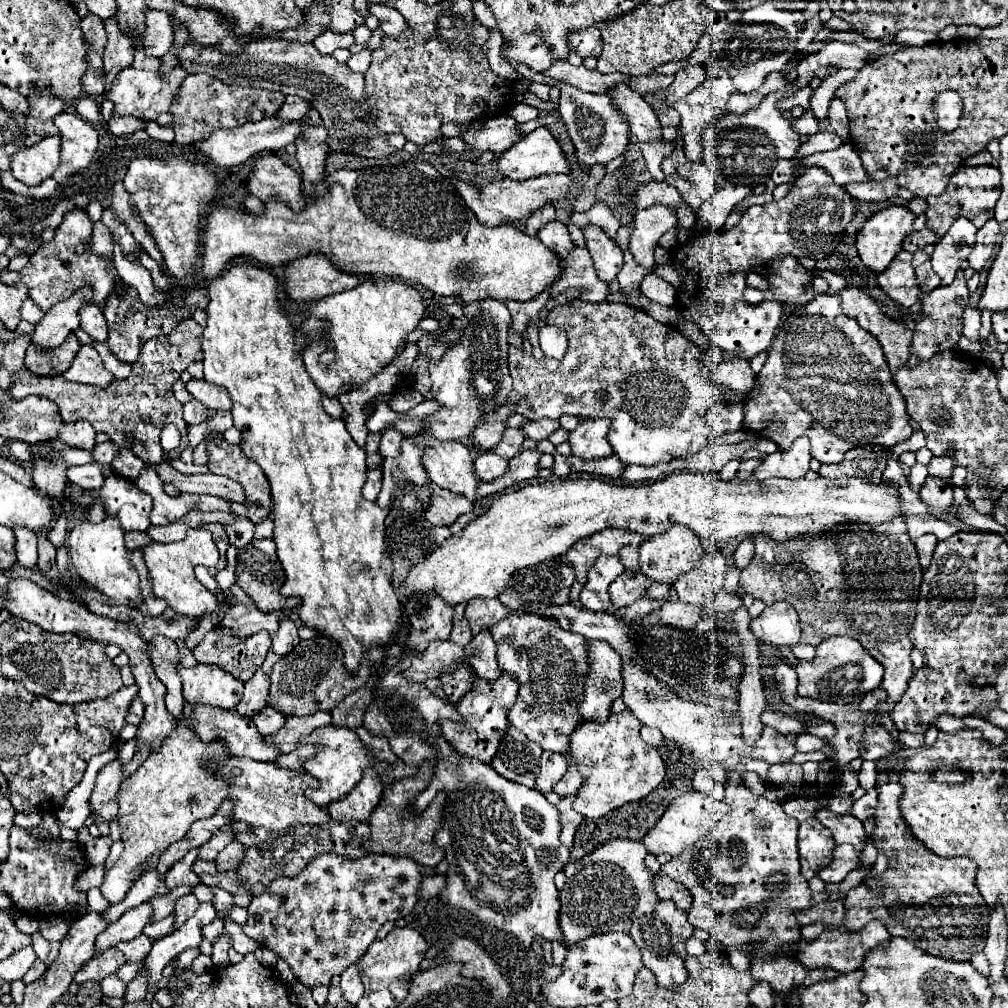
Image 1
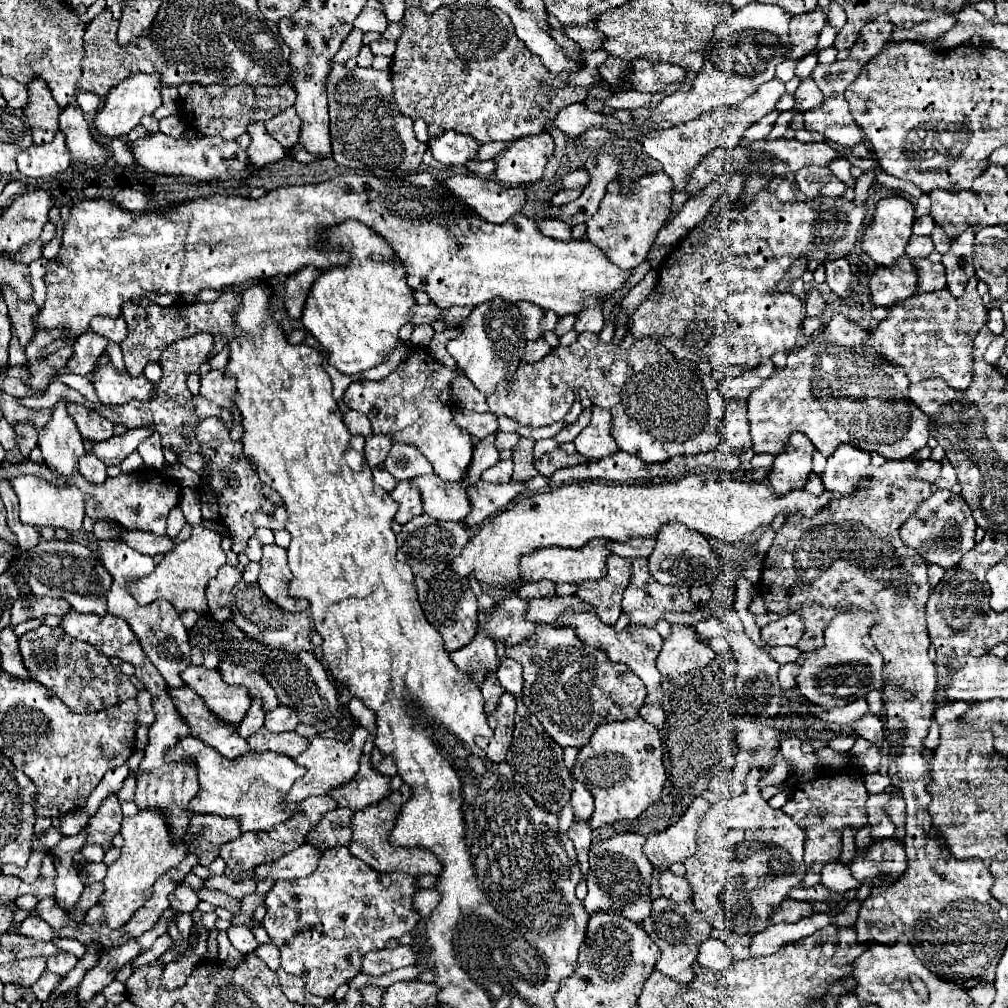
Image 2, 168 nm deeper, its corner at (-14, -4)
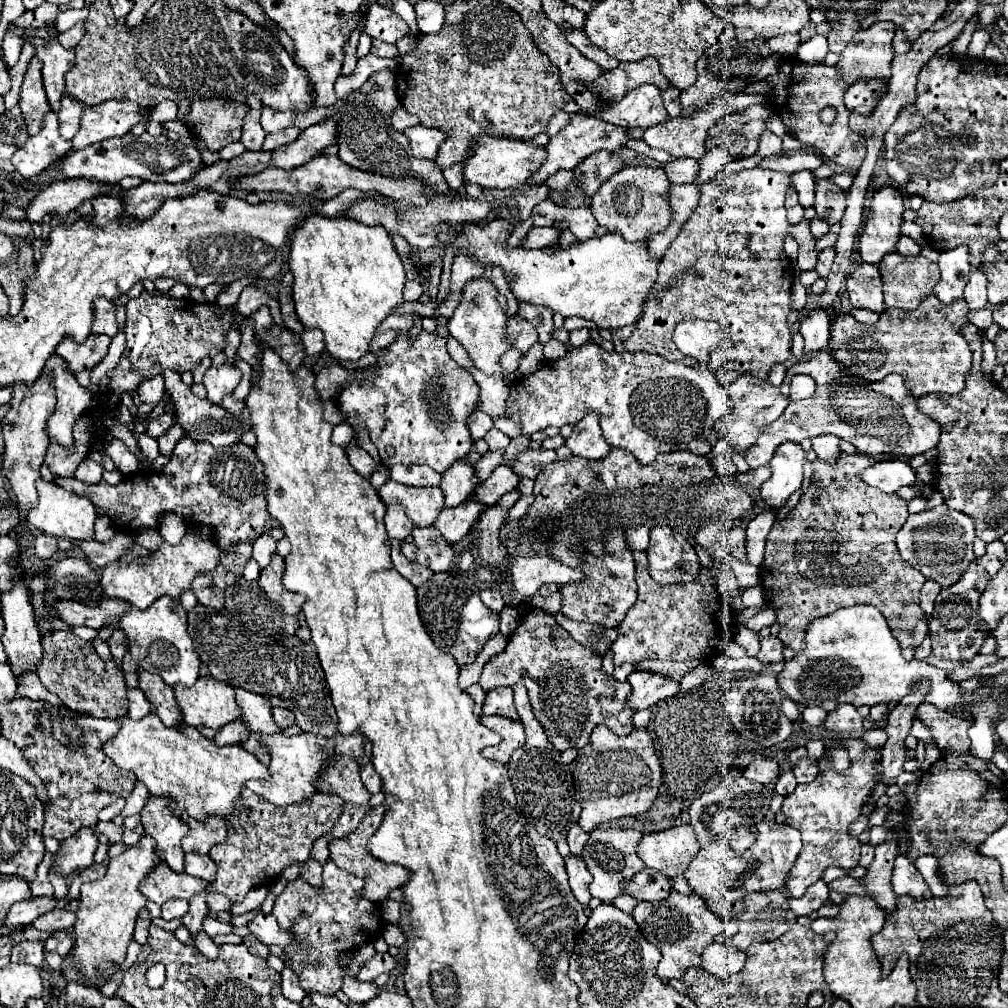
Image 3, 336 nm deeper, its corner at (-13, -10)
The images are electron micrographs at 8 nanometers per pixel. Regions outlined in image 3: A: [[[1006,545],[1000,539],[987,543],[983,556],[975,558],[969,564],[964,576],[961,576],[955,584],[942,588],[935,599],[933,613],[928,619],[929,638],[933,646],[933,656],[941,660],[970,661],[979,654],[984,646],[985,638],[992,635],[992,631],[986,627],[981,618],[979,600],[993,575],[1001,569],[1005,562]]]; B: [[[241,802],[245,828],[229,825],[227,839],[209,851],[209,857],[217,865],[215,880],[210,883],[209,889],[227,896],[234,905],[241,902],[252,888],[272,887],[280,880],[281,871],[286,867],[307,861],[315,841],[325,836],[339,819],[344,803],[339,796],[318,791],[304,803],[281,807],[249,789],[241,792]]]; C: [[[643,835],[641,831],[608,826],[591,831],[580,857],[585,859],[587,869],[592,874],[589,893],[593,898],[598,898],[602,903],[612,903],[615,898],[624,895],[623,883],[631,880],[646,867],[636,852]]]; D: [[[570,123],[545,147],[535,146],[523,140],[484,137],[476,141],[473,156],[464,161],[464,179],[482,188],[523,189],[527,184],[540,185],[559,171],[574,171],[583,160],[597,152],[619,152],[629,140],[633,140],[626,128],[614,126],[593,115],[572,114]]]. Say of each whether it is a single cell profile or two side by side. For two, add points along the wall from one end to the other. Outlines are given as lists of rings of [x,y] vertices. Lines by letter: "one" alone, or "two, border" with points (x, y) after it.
A: one
B: one
C: one
D: two, border (545, 147), (543, 162), (539, 169), (527, 179), (528, 183)

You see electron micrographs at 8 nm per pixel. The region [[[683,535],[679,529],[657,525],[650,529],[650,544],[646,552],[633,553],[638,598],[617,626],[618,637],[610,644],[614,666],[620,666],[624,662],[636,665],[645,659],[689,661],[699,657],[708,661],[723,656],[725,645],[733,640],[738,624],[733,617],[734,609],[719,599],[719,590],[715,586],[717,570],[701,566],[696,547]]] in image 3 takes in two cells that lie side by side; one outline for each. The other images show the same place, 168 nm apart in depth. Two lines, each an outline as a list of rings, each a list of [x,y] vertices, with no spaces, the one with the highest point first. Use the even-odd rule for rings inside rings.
[[[667,525],[650,529],[650,544],[646,550],[648,572],[654,582],[662,585],[693,583],[702,572],[701,562],[694,547],[681,530]]]
[[[646,552],[633,553],[635,564],[635,581],[638,598],[629,608],[624,620],[617,626],[618,637],[610,644],[614,656],[614,666],[630,662],[636,665],[645,659],[671,659],[676,661],[689,661],[694,657],[703,660],[712,660],[716,656],[723,656],[725,645],[735,636],[738,624],[733,617],[734,609],[721,602],[718,588],[715,586],[715,568],[702,567],[701,575],[693,583],[662,585],[653,581],[648,572],[648,559]]]

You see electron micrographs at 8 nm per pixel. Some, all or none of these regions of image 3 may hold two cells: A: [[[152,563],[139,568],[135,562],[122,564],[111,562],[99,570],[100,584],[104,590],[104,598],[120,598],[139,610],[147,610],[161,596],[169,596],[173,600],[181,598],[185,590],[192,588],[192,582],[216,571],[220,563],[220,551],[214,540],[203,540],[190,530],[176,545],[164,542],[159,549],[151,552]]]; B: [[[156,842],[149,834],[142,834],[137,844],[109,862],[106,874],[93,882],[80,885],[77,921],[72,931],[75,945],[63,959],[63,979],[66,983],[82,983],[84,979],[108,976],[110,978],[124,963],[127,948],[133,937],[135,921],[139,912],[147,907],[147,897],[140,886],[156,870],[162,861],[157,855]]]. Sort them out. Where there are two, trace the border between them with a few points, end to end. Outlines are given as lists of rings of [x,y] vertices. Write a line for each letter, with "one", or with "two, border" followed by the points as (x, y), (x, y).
A: one
B: one

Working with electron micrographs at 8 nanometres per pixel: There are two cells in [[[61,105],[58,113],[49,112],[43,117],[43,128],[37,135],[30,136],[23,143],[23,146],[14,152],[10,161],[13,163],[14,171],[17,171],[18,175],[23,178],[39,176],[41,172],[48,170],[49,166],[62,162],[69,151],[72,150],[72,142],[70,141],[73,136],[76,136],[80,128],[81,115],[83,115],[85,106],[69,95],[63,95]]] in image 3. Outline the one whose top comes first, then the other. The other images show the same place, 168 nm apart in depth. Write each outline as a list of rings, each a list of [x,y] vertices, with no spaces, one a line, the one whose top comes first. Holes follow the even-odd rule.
[[[63,95],[58,112],[59,133],[64,140],[71,141],[80,128],[84,105],[72,96]]]
[[[49,112],[42,121],[41,131],[36,136],[30,136],[10,160],[14,171],[25,179],[39,176],[49,166],[59,164],[72,150],[72,142],[60,136],[58,113]]]

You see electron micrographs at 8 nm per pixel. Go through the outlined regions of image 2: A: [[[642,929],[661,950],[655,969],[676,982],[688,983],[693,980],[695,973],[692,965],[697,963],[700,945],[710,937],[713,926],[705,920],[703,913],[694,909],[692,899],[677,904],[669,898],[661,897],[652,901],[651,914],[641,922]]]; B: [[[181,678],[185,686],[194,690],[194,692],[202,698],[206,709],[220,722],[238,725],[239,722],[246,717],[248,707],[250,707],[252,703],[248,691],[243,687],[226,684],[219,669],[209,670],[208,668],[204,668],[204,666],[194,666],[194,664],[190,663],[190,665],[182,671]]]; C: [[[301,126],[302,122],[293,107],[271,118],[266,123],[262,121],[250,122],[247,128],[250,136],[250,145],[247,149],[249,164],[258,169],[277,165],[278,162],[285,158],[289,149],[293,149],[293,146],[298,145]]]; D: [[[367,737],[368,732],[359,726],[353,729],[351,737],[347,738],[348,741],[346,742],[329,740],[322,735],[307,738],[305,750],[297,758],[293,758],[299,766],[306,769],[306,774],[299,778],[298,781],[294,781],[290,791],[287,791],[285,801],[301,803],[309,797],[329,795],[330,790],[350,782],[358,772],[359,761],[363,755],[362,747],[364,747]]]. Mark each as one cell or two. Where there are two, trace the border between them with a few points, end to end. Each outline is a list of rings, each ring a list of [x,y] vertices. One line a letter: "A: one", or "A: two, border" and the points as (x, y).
A: one
B: one
C: two, border (265, 123), (267, 131), (287, 150)
D: one

